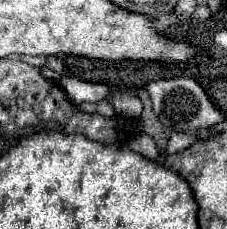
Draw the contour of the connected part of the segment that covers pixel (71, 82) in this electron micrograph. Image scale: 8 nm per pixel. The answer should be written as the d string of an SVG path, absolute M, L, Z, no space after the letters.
M61 78L61 88L75 100L75 104L81 102L99 102L105 96L109 96L109 86L105 84L91 84L79 78Z

